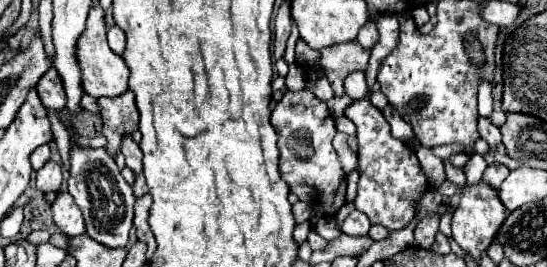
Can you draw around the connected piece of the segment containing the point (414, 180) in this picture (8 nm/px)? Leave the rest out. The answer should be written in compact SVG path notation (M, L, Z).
M369 97L353 101L345 115L357 127L359 141L359 193L355 199L355 209L365 213L373 225L383 225L391 231L403 229L415 217L417 201L429 189L429 181L419 167L419 161L411 147L391 135L391 127L383 113L369 103Z

